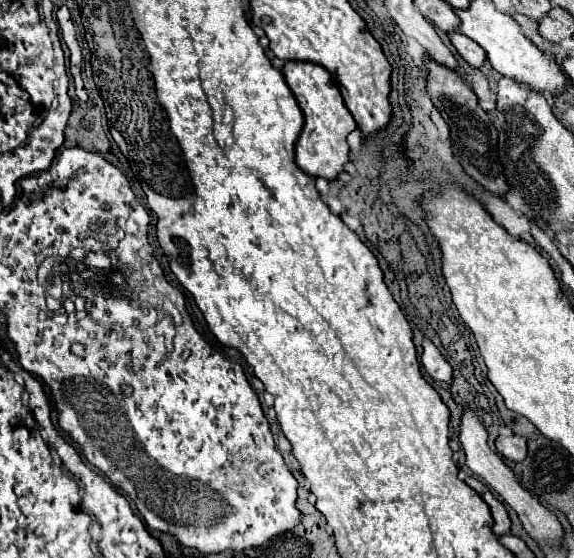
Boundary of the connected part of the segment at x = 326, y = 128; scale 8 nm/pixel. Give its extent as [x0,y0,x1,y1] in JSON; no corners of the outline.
[281,61,357,179]

